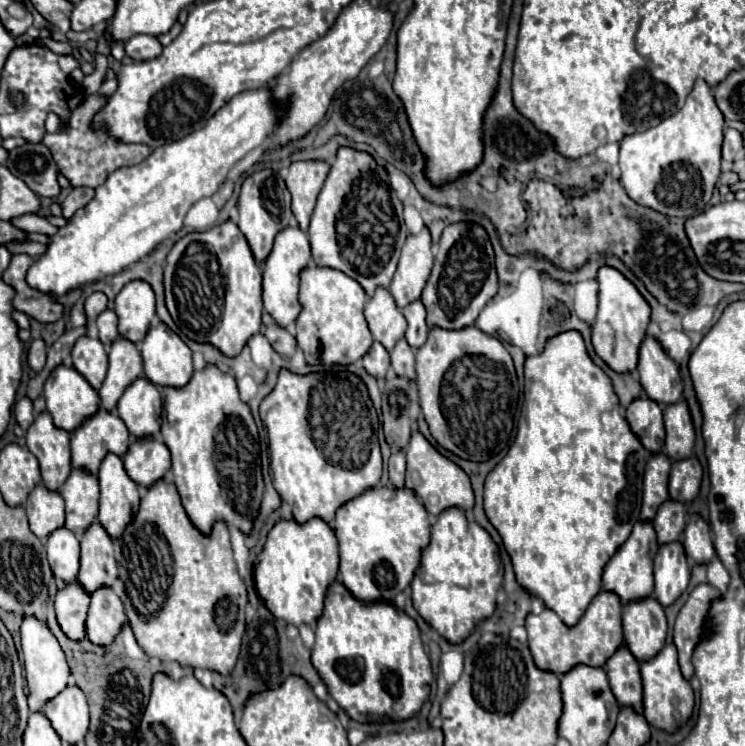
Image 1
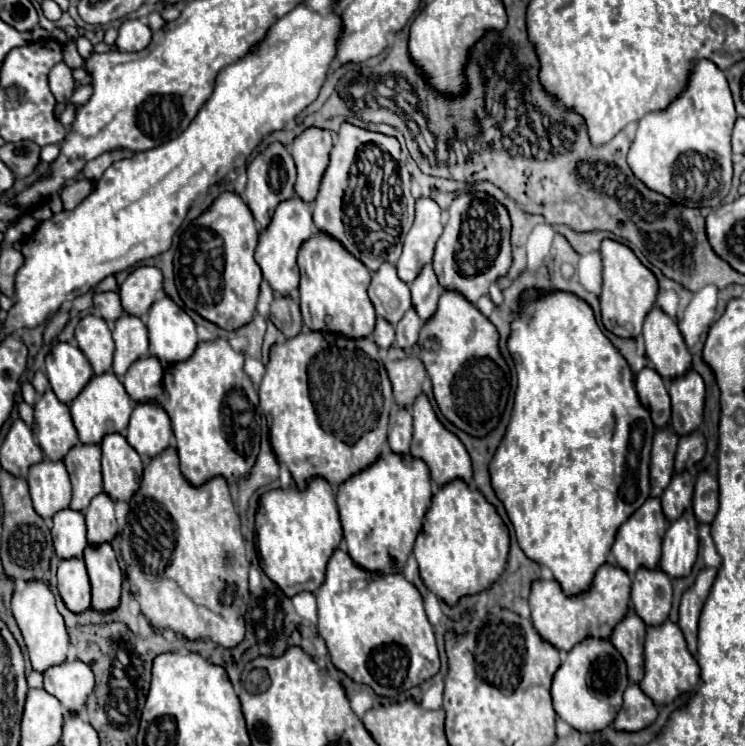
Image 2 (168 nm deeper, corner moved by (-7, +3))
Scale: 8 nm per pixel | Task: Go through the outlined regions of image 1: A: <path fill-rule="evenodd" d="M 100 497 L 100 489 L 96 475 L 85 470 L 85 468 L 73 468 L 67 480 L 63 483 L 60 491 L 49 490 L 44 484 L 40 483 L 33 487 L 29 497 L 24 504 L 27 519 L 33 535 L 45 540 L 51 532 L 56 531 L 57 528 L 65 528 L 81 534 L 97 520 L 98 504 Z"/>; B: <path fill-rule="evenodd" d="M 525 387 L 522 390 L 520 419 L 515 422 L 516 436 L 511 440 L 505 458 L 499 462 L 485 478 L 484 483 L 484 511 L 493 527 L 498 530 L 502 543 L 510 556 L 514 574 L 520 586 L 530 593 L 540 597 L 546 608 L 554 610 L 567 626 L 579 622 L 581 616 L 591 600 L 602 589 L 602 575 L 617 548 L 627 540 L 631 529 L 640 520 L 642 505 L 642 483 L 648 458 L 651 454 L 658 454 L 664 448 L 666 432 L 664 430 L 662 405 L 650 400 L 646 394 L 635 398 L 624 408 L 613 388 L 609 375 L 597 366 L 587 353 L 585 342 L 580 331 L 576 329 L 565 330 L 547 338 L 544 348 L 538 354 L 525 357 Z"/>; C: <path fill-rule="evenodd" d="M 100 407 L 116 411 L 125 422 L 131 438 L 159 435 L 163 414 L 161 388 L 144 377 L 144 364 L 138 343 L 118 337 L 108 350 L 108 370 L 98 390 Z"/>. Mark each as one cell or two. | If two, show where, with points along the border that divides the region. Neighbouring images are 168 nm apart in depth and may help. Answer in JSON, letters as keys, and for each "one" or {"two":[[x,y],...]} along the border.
{"A":{"two":[[60,491],[64,506],[65,524]]},"B":{"two":[[625,408],[623,415],[628,426],[650,454]]},"C":{"two":[[143,377],[137,377],[122,392],[116,402],[115,409]]}}

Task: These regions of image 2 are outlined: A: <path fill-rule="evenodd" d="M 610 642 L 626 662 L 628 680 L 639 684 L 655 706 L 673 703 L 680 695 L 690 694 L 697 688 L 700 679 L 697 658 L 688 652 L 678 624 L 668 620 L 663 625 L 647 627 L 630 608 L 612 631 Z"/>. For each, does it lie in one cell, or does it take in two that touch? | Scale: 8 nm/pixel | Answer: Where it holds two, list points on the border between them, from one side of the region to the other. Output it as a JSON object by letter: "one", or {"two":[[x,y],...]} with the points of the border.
{"A":{"two":[[647,627],[643,643],[643,674],[639,684]]}}

